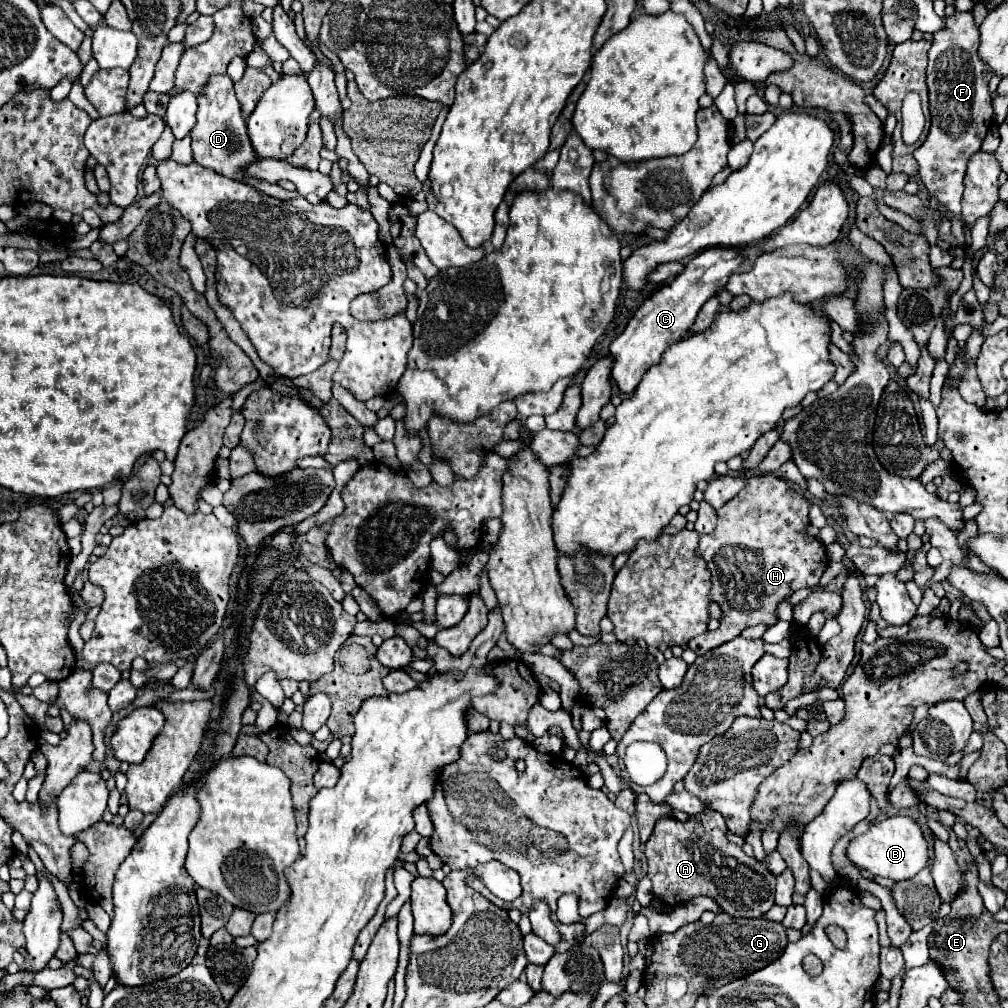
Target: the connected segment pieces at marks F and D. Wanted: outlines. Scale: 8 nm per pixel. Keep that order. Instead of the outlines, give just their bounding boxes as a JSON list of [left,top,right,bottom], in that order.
[[914,12,994,218],[192,74,258,180]]

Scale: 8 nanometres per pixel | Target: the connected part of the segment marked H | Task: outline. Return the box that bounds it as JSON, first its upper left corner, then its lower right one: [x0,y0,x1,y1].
[696,474,828,632]

